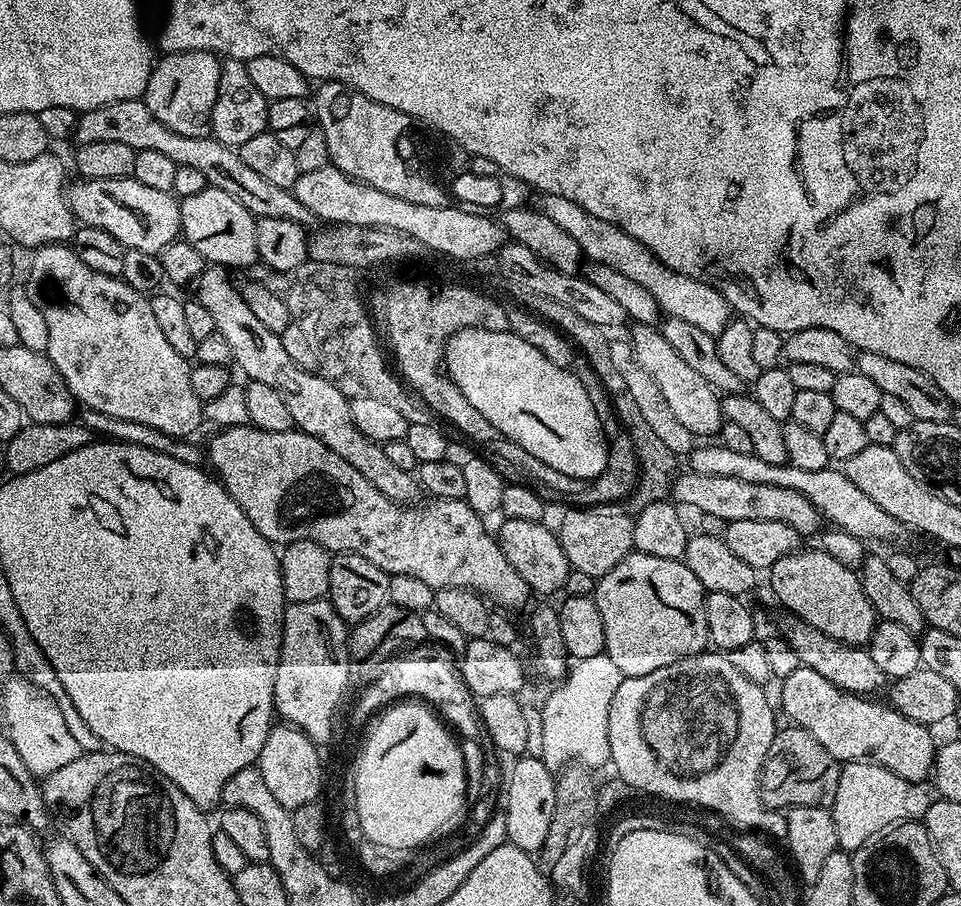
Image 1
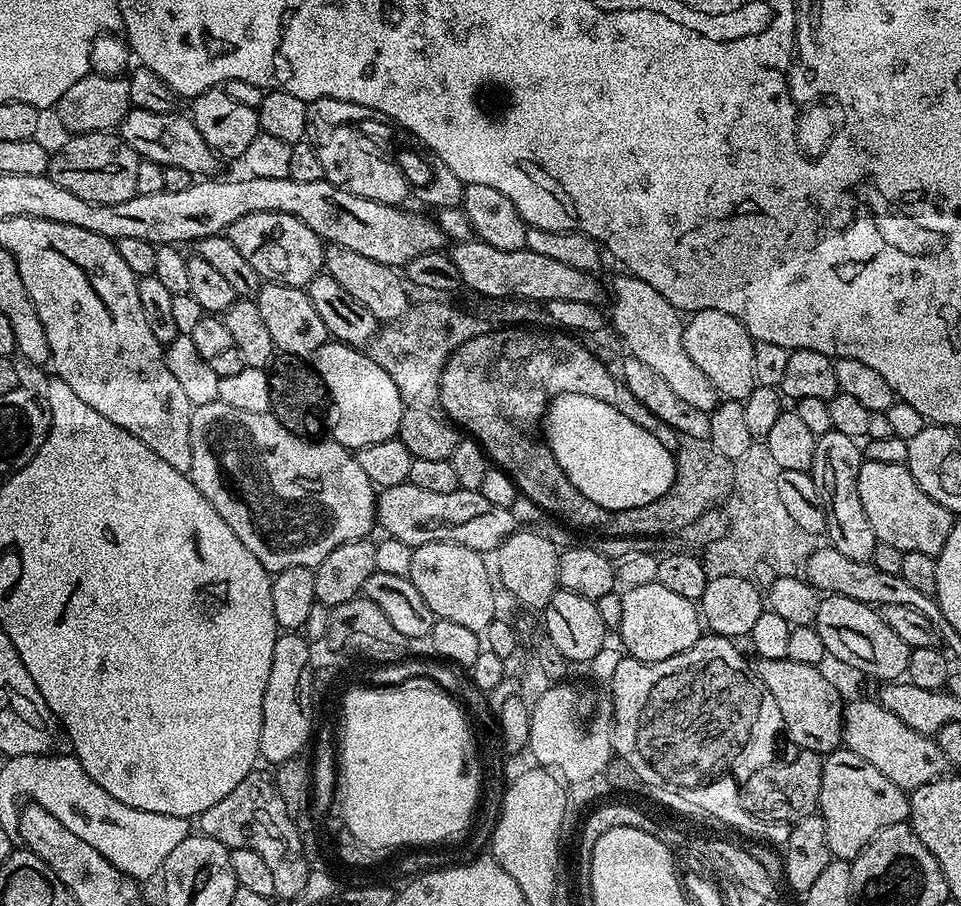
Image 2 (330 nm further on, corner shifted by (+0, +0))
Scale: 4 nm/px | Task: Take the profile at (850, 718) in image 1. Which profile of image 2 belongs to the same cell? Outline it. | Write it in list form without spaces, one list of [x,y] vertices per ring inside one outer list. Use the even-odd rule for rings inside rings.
[[[760,660],[758,675],[761,682],[774,694],[778,710],[782,710],[784,732],[806,752],[827,754],[841,747],[844,738],[844,706],[840,692],[820,673],[817,666],[806,666],[793,660]]]

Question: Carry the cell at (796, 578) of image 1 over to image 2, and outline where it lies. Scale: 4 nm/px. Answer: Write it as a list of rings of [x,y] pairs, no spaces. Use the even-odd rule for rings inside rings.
[[[825,595],[820,601],[815,625],[822,638],[822,646],[829,657],[841,660],[848,668],[873,676],[879,682],[896,682],[907,673],[908,653],[906,642],[882,622],[879,611],[873,605],[854,602],[854,598]]]

